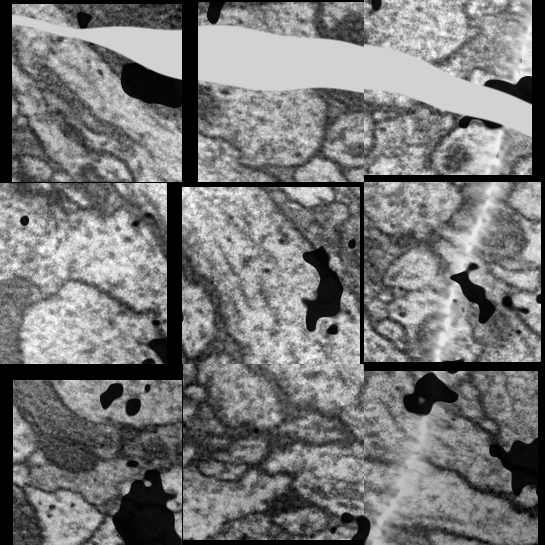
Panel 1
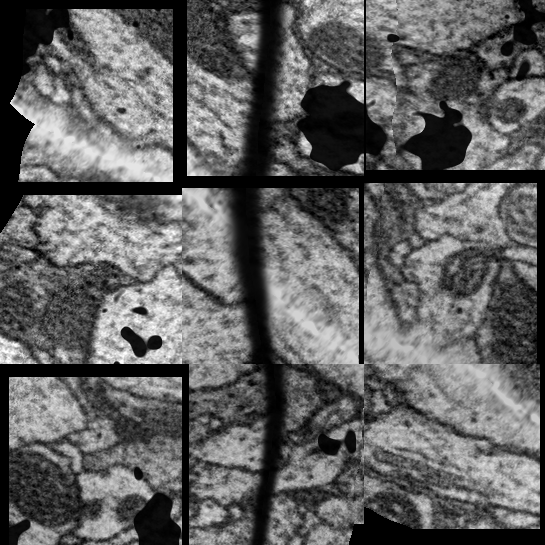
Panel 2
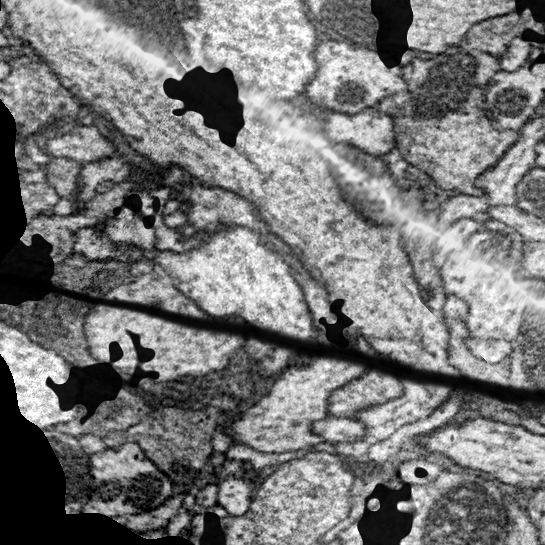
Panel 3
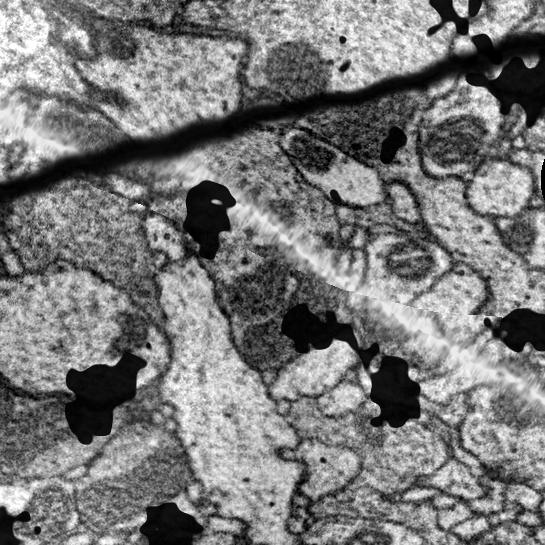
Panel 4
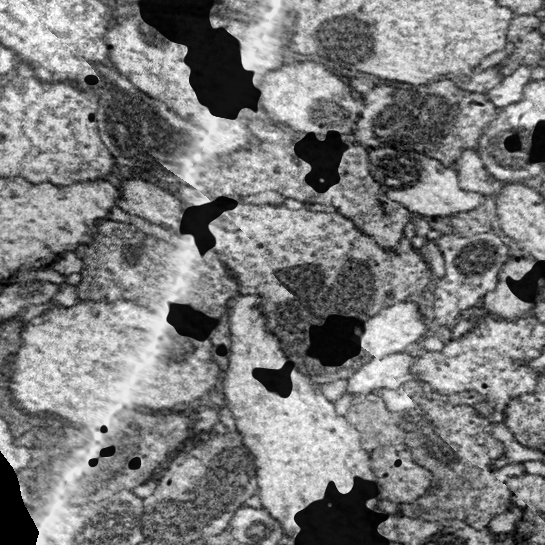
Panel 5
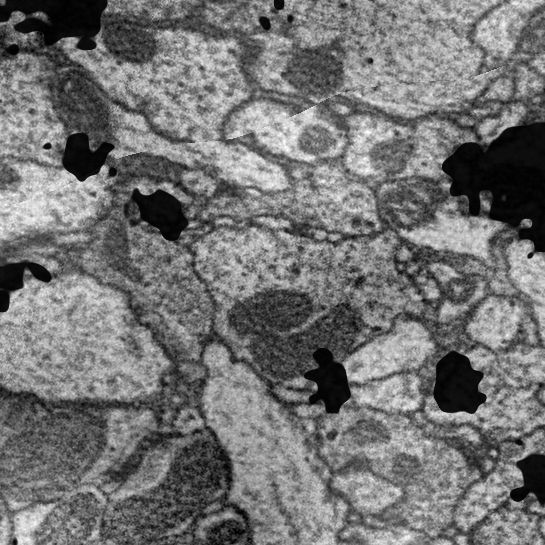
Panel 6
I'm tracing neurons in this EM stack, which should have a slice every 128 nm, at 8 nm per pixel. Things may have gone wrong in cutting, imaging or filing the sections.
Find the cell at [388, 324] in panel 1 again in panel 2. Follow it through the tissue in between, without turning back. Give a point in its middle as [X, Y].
[405, 294]

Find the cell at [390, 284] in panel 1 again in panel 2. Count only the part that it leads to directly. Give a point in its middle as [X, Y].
[473, 216]

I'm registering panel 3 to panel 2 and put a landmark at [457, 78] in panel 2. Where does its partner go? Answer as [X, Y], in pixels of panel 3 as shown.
[450, 74]

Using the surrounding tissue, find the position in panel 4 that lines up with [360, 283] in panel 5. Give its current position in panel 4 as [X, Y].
[322, 291]

